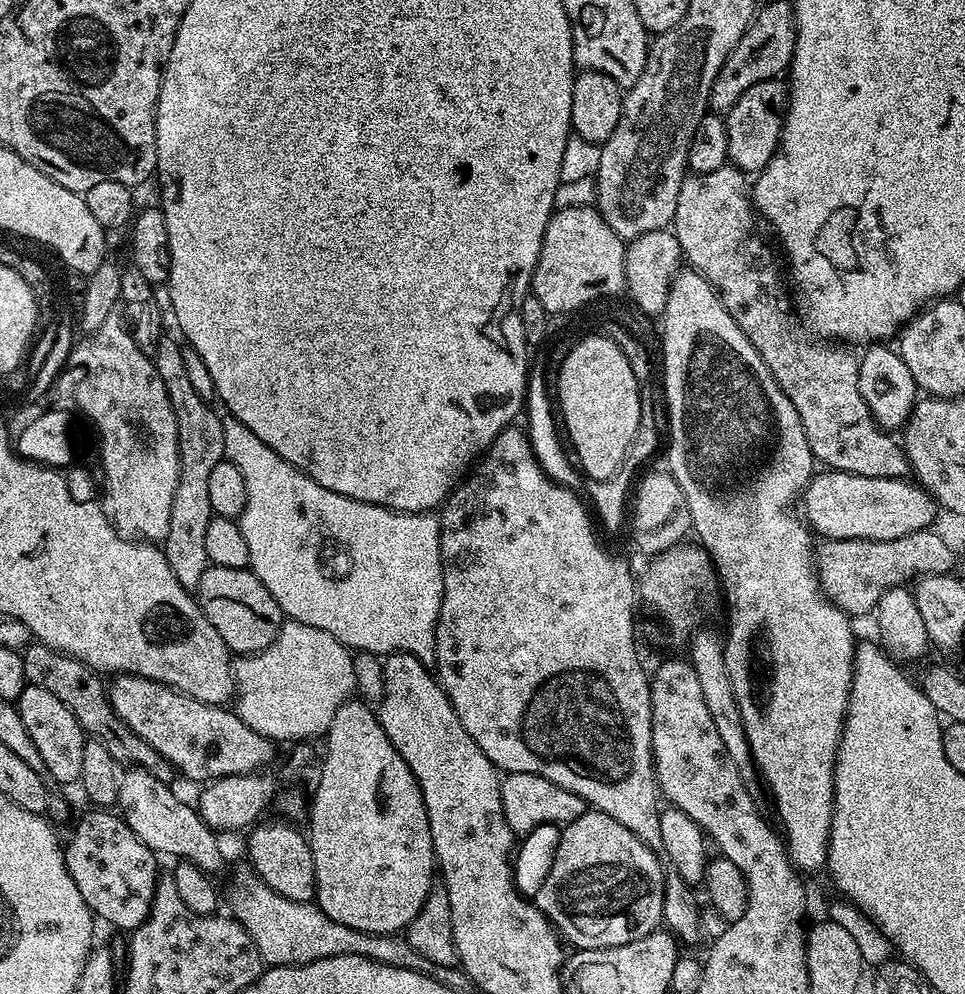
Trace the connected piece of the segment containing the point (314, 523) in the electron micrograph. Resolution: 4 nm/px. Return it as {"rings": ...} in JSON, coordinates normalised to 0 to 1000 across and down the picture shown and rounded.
{"rings":[[[236,416],[231,420],[230,445],[232,458],[251,473],[251,481],[255,481],[255,513],[247,521],[251,541],[255,541],[255,549],[259,553],[257,571],[280,594],[284,606],[294,615],[298,624],[308,624],[317,630],[325,630],[330,634],[338,634],[351,648],[362,654],[387,656],[389,658],[405,658],[423,656],[433,661],[438,668],[448,670],[452,666],[452,627],[456,621],[456,607],[460,601],[460,566],[456,564],[456,525],[451,518],[438,515],[407,515],[391,507],[380,507],[362,499],[350,497],[346,493],[338,493],[330,485],[325,485],[306,471],[296,461],[292,461],[259,429],[255,429],[244,419]]]}

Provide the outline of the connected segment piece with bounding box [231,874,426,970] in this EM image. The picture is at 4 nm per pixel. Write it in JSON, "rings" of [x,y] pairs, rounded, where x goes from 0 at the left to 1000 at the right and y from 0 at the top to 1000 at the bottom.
{"rings":[[[256,879],[249,885],[249,890],[240,897],[240,918],[242,925],[257,937],[259,944],[267,952],[270,967],[278,972],[302,972],[304,970],[324,970],[327,966],[337,966],[343,962],[378,962],[381,966],[391,966],[393,970],[406,970],[410,974],[440,973],[437,960],[430,958],[420,945],[413,941],[389,942],[382,938],[372,938],[363,932],[354,932],[354,928],[346,928],[326,908],[314,909],[308,905],[298,905],[288,899],[280,891],[276,891],[264,880]]]}

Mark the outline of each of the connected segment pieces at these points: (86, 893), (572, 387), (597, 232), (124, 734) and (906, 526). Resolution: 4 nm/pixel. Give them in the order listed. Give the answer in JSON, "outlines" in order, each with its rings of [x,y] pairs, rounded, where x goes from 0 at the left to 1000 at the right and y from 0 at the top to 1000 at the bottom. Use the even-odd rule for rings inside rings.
{"outlines":[[[[95,815],[79,829],[64,853],[64,869],[77,883],[87,911],[112,930],[139,936],[153,923],[164,876],[163,858],[145,846],[127,820],[116,815]]],[[[631,337],[609,338],[592,347],[589,358],[581,366],[578,414],[582,420],[582,431],[591,451],[593,446],[596,466],[610,484],[630,484],[641,473],[661,433],[665,399],[663,392],[665,386],[659,382],[649,356]]],[[[617,208],[582,209],[573,212],[562,239],[560,259],[551,274],[550,297],[558,300],[569,316],[575,316],[575,314],[593,314],[596,310],[601,310],[604,306],[620,301],[621,298],[634,298],[637,294],[646,295],[649,290],[647,284],[648,253],[648,242],[644,241],[641,235],[629,225]]],[[[34,646],[24,653],[25,661],[25,682],[29,688],[39,690],[44,694],[52,694],[73,718],[83,727],[83,731],[94,743],[101,744],[117,761],[121,770],[140,771],[150,773],[154,779],[165,783],[169,789],[177,790],[179,788],[180,774],[168,759],[162,757],[155,746],[151,746],[143,740],[131,728],[126,722],[116,713],[115,706],[112,705],[112,694],[107,684],[91,669],[80,664],[78,660],[72,660],[69,656],[62,656],[50,648]]],[[[850,474],[842,478],[831,496],[832,522],[847,540],[859,543],[925,543],[959,534],[972,516],[965,498],[952,486],[940,487],[942,484],[937,481],[897,481],[880,475]]]]}

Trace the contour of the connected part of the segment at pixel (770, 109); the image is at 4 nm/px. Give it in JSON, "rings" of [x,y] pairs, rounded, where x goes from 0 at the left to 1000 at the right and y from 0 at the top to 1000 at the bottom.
{"rings":[[[805,78],[777,87],[777,91],[773,91],[773,95],[769,95],[769,99],[765,99],[765,103],[761,103],[761,107],[752,114],[750,126],[754,161],[768,173],[787,175],[796,168],[800,156],[808,148],[808,130],[812,127],[813,112],[815,85],[811,79]]]}

